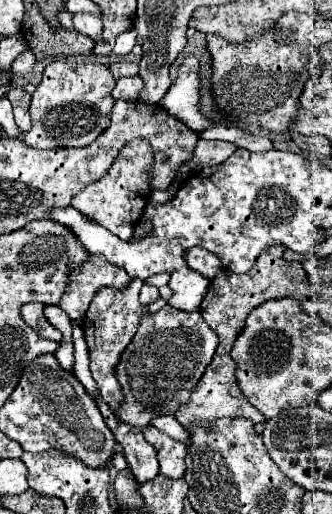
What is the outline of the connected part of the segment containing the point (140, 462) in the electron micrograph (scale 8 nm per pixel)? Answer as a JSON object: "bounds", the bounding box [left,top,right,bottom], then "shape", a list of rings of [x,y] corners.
{"bounds":[96,396,158,484],"shape":[[[100,396],[96,400],[98,400],[96,404],[98,404],[100,414],[104,416],[106,426],[112,430],[116,442],[124,450],[124,458],[126,458],[136,482],[142,484],[142,482],[148,482],[150,478],[154,478],[158,474],[158,458],[156,458],[158,454],[154,450],[154,446],[150,446],[144,440],[144,436],[138,428],[120,422]]]}

